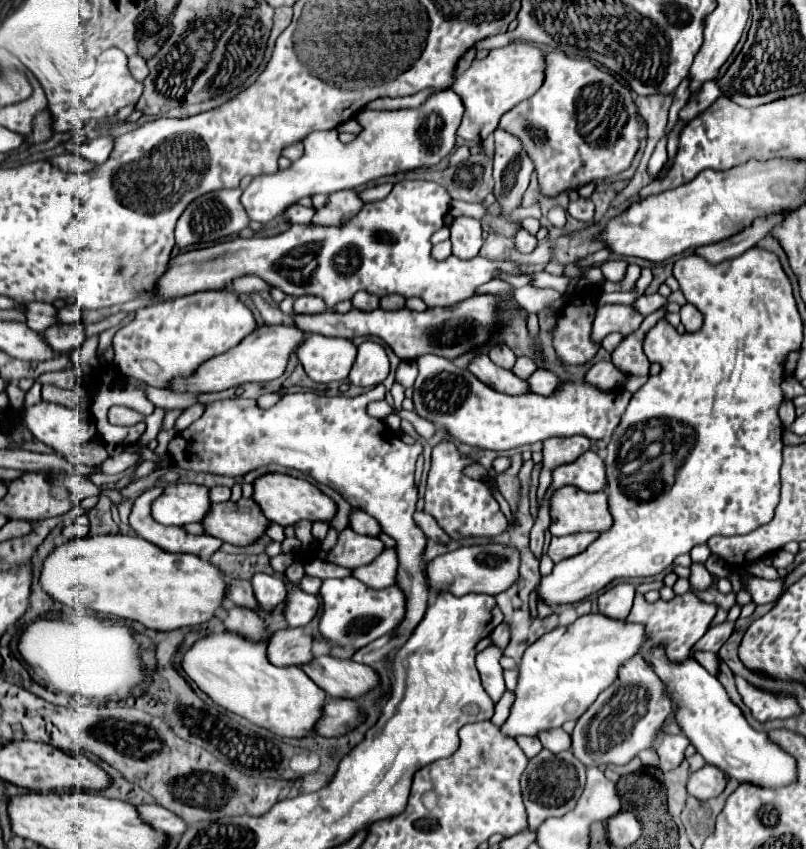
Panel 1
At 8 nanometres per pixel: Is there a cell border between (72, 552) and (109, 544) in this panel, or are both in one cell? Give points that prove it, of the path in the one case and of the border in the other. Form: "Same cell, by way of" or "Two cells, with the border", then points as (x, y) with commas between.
Same cell, by way of (90, 549)

